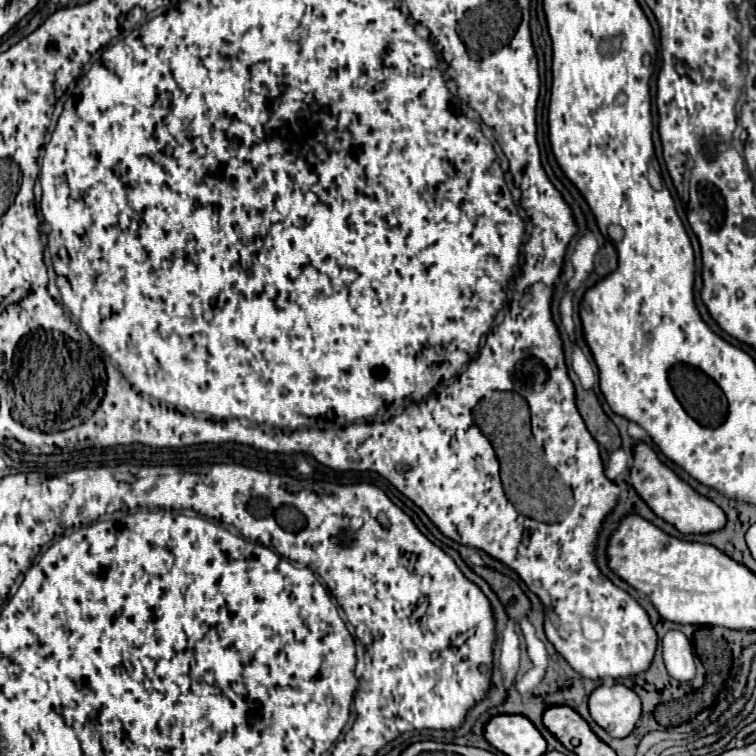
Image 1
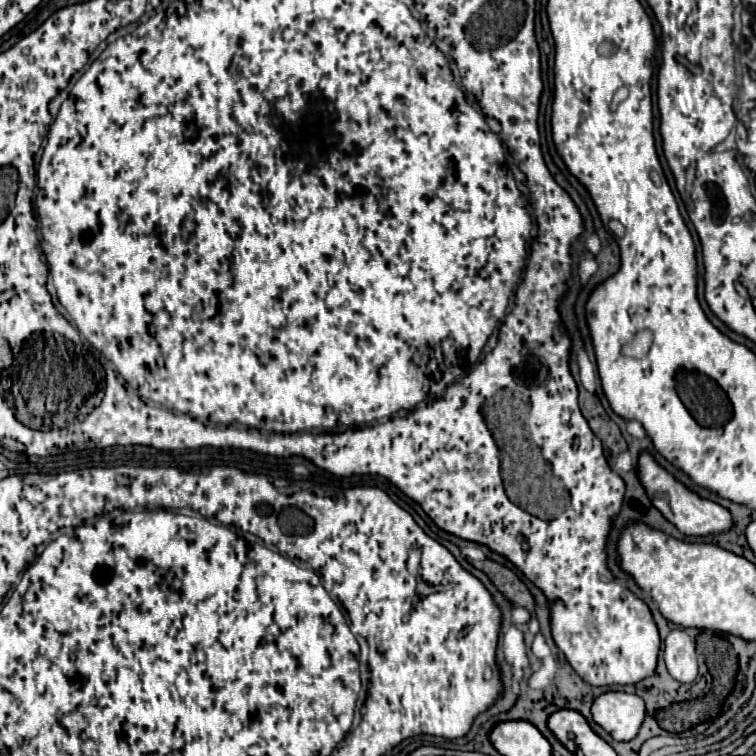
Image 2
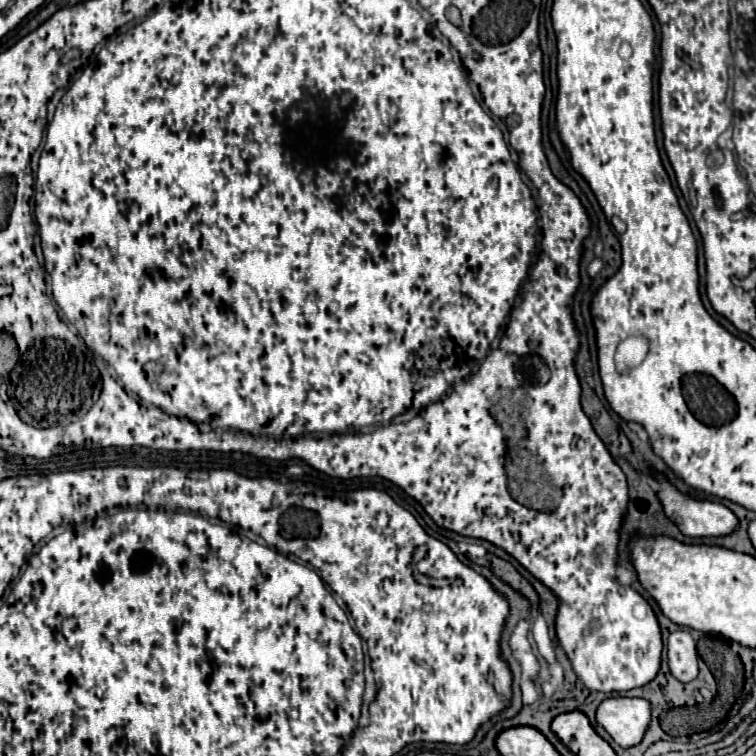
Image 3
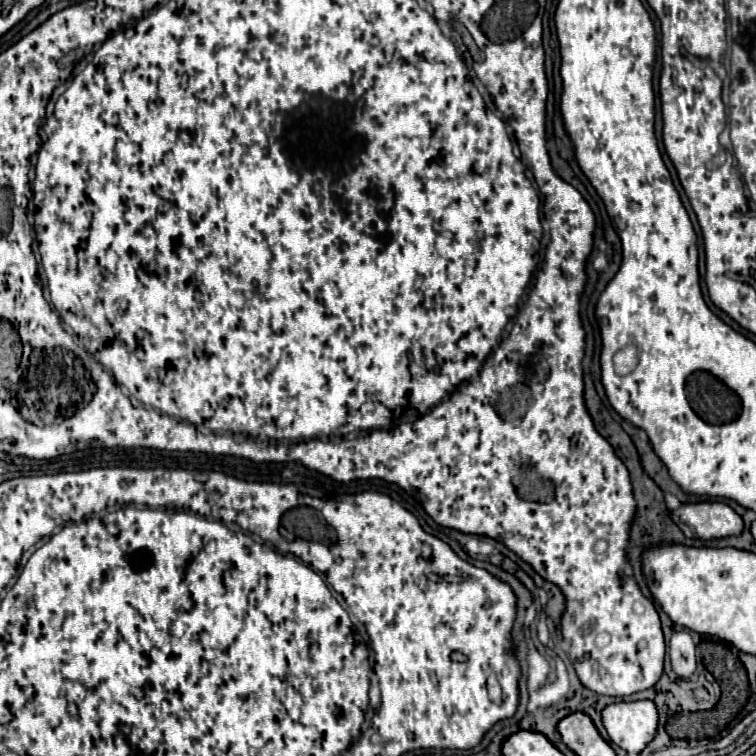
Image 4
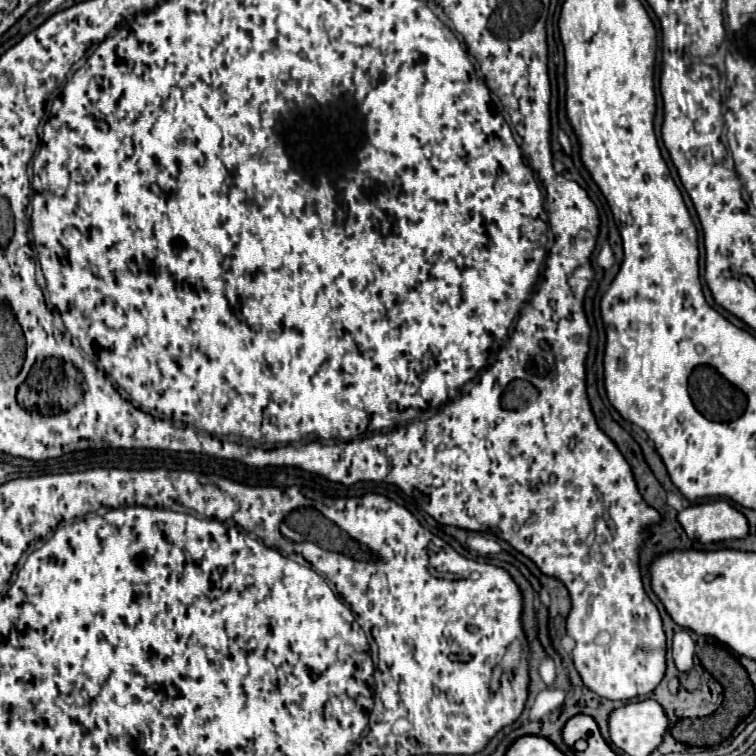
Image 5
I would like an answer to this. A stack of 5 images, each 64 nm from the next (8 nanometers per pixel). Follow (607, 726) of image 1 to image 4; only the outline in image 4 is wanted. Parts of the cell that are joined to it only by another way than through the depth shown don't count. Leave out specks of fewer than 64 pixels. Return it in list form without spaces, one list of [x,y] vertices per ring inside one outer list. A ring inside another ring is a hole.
[[[652,700],[618,702],[602,712],[610,740],[630,754],[640,754],[654,740],[658,720],[658,708]]]

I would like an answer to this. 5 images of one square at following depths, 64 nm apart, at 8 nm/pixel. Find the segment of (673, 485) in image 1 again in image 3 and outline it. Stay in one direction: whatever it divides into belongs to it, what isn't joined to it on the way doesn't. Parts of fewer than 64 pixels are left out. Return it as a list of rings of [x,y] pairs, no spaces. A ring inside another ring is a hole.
[[[656,476],[658,482],[660,482],[660,490],[658,490],[658,496],[660,496],[660,502],[664,506],[664,512],[666,516],[680,528],[680,532],[688,538],[712,538],[712,536],[726,536],[730,532],[734,532],[738,528],[738,520],[736,520],[736,514],[726,508],[724,504],[720,502],[696,502],[692,500],[690,496],[684,496],[680,494],[664,476]]]

